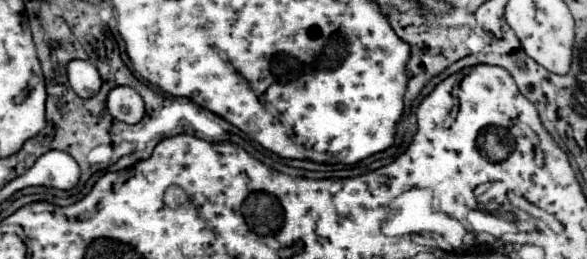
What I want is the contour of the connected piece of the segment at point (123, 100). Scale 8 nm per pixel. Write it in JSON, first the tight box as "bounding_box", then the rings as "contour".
{"bounding_box":[108,87,146,125],"contour":[[[116,87],[110,91],[108,95],[108,109],[110,115],[116,117],[118,121],[136,125],[144,119],[146,109],[144,109],[144,101],[142,97],[132,89],[132,87]]]}

